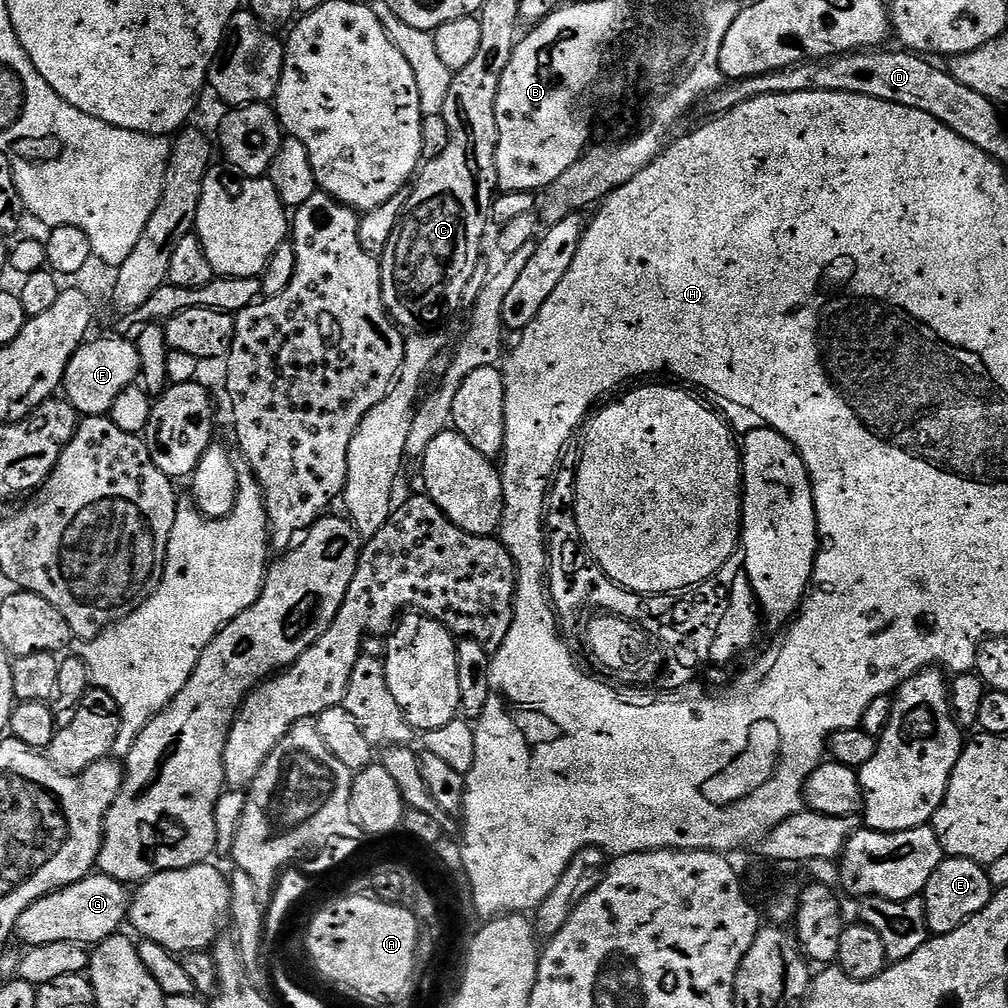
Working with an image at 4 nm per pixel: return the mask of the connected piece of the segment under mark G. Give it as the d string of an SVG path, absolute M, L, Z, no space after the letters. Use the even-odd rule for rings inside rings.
M89 874L70 886L52 892L49 896L38 898L29 908L22 910L16 923L15 939L20 939L28 948L46 946L50 942L74 942L85 946L101 944L103 940L109 940L110 937L117 935L123 929L120 927L128 920L130 892L124 888L127 887L114 876Z

